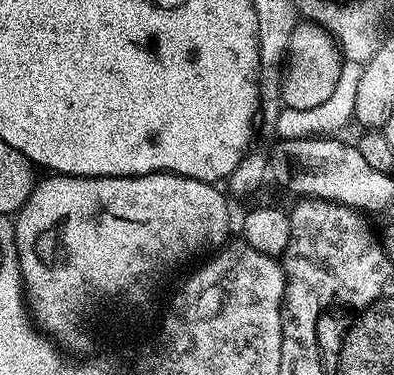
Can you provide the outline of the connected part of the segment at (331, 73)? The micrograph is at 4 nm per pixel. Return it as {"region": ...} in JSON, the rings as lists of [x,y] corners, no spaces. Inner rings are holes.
{"region":[[[300,22],[289,42],[281,81],[281,99],[285,107],[311,109],[325,103],[339,80],[343,56],[333,37],[311,22]]]}

